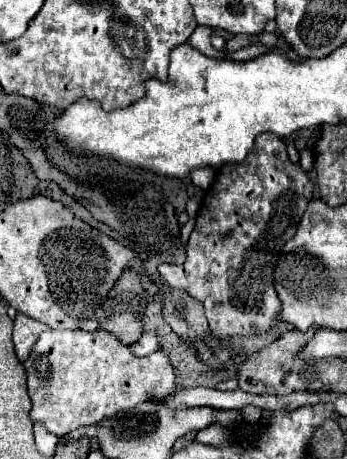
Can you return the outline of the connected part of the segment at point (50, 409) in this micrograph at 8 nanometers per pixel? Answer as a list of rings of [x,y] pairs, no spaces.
[[[43,331],[33,345],[27,361],[27,385],[29,385],[29,397],[33,403],[31,419],[33,423],[41,423],[49,433],[63,437],[71,431],[77,431],[79,427],[99,425],[105,419],[113,419],[121,415],[125,409],[137,407],[141,403],[149,401],[163,401],[165,397],[173,395],[177,391],[177,375],[171,367],[169,355],[165,351],[155,351],[147,357],[137,357],[131,347],[123,345],[113,337],[109,331]]]

